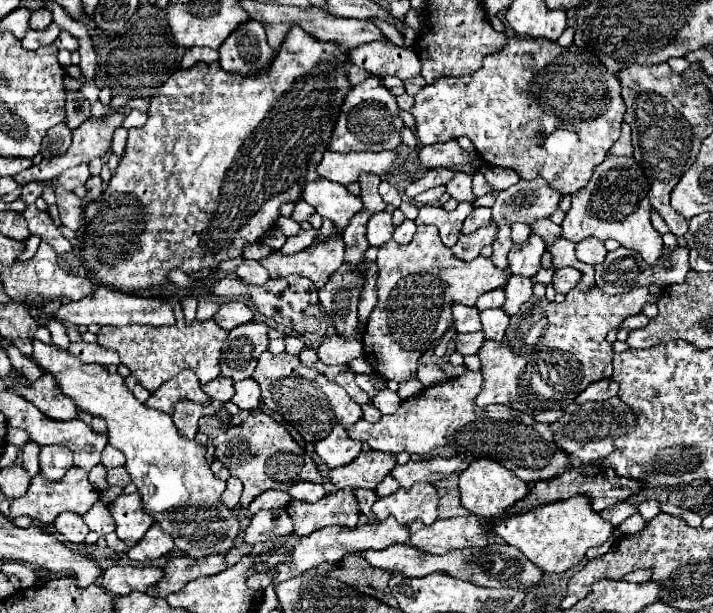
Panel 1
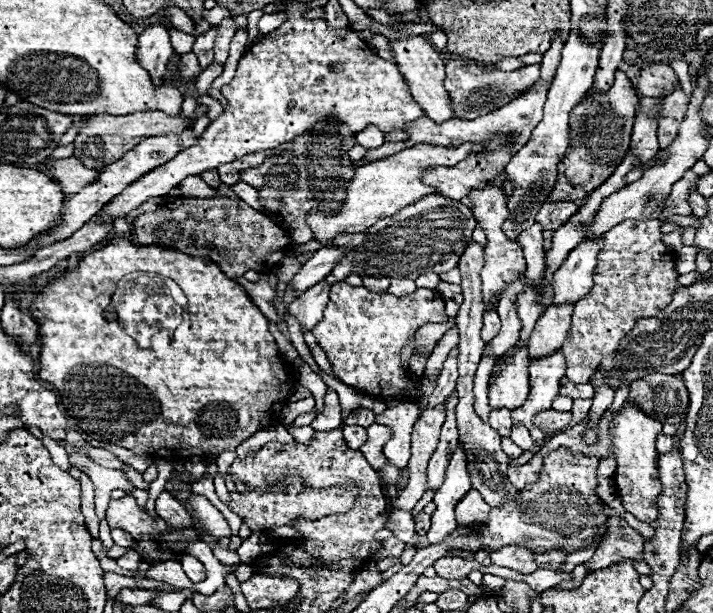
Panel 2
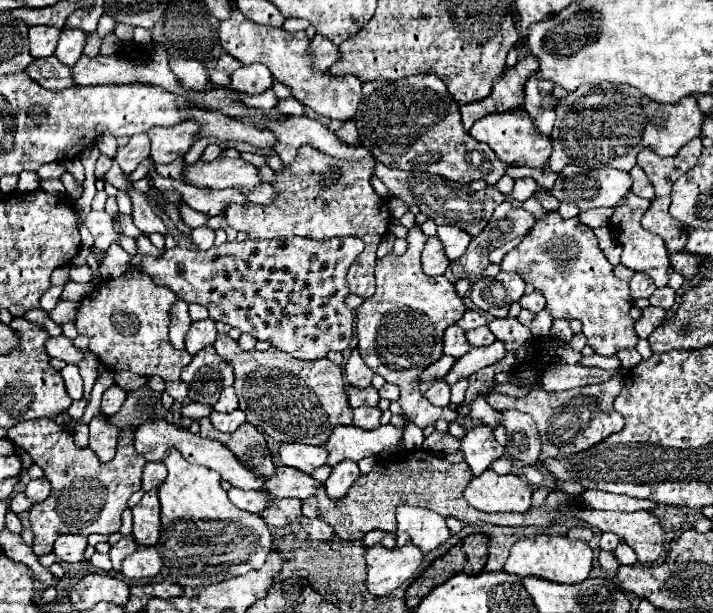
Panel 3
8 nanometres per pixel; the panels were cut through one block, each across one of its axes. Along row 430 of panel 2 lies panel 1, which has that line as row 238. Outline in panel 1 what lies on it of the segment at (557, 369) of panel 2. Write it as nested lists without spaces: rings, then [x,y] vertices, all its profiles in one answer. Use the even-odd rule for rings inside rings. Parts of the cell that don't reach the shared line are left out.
[[[530,234],[528,244],[522,246],[522,248],[512,246],[512,250],[508,254],[508,262],[510,262],[512,274],[532,278],[542,268],[540,266],[540,258],[542,258],[544,250],[546,250],[546,244],[544,244],[544,240],[538,234]]]

